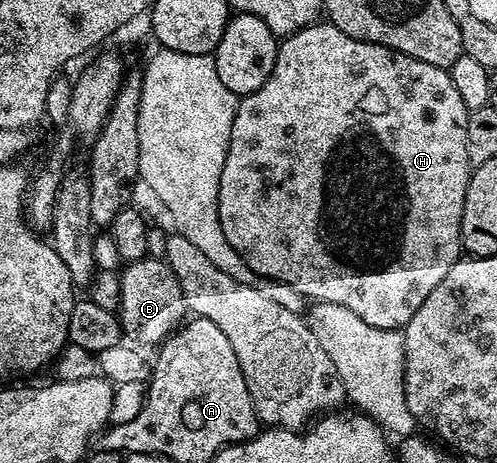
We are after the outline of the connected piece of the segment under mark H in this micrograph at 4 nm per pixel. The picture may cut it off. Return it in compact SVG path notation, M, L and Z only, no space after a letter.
M329 24L305 26L294 34L285 35L268 80L264 80L259 90L239 101L238 111L232 120L232 136L218 189L220 228L224 228L228 244L236 248L258 278L271 278L273 282L288 284L307 300L344 304L344 308L356 312L364 324L385 330L402 330L408 320L416 316L416 308L424 304L428 292L444 280L448 268L452 268L452 264L456 264L464 254L462 213L472 173L468 160L469 115L464 100L460 100L452 85L449 69L424 64L424 60L404 56L404 52L396 52L387 46L361 42Z

